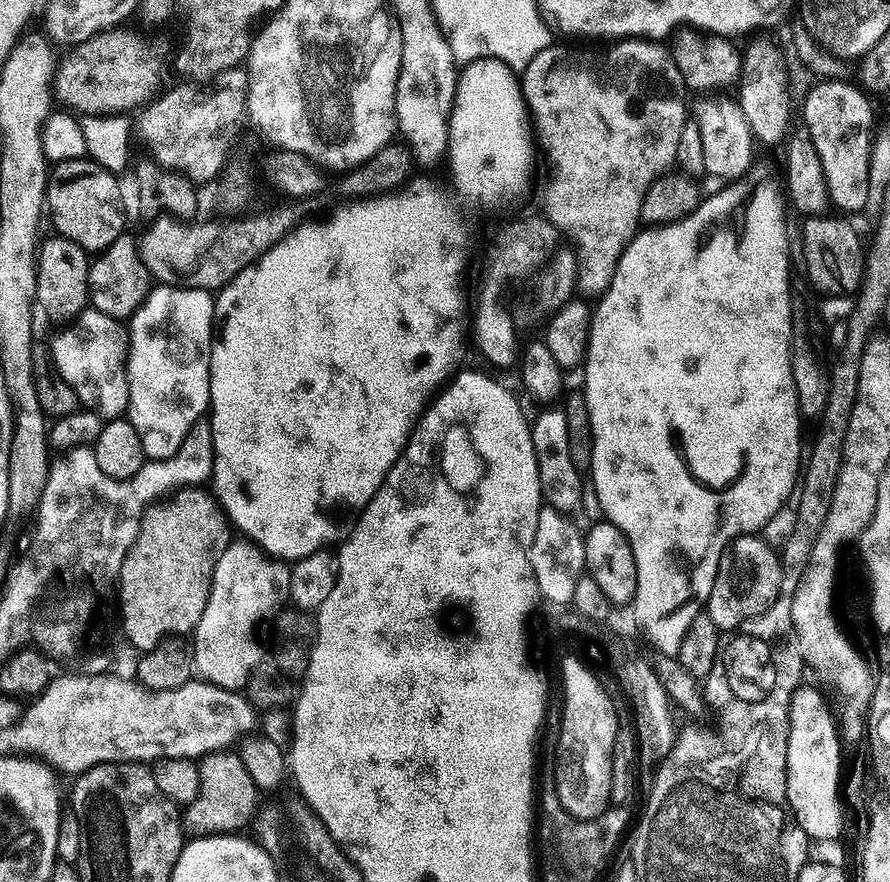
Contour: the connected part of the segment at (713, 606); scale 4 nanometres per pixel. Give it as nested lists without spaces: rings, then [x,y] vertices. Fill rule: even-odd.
[[[760,534],[739,536],[722,554],[718,574],[714,578],[714,586],[706,605],[708,617],[721,633],[735,633],[746,618],[766,612],[779,598],[784,587],[781,553],[776,548],[772,549],[762,537]]]

